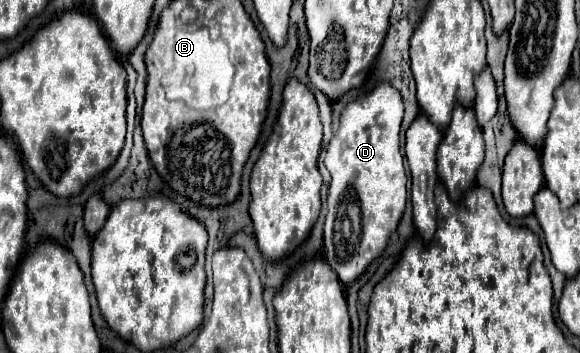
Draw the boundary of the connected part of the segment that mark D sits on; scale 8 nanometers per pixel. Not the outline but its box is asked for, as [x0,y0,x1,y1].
[324,82,406,286]

